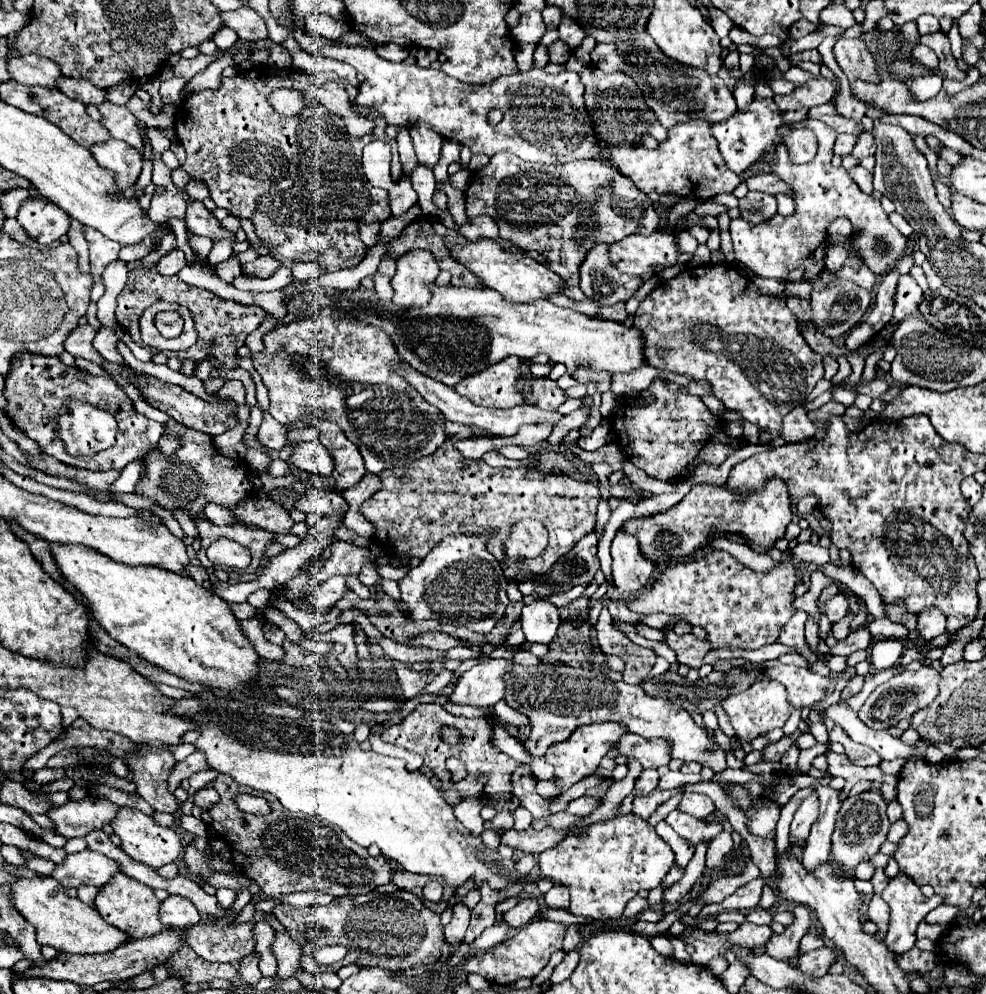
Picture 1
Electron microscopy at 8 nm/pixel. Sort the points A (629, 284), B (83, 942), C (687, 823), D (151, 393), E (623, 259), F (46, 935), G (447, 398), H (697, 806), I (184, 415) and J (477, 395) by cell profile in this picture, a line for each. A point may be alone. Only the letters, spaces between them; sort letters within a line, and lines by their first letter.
A
B F
C
D I
E
G
H
J

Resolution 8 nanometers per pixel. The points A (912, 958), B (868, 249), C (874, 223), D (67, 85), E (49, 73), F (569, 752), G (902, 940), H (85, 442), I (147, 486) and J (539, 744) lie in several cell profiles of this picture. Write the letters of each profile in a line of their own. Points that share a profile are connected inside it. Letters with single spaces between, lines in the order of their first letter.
A
B C
D
E
F
G
H
I
J

